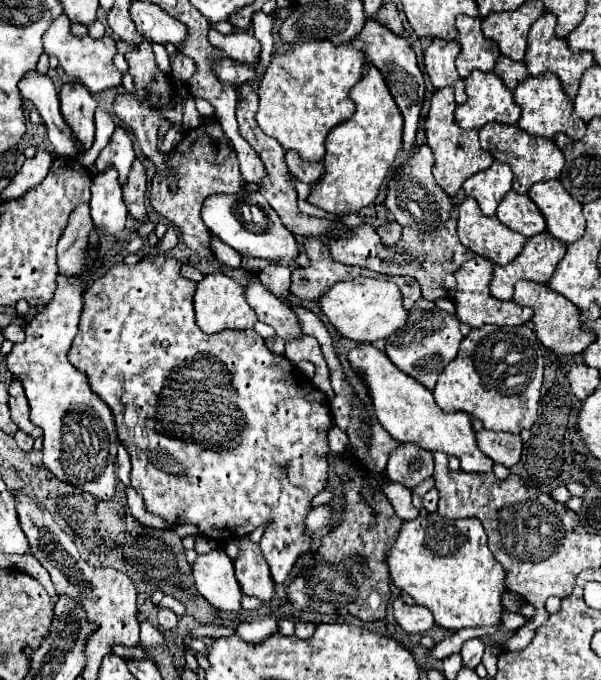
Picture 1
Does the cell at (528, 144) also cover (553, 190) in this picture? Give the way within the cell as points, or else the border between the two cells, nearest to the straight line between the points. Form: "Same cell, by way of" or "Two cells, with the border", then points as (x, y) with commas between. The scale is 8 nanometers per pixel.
Two cells, with the border (528, 194), (529, 189), (531, 189), (531, 187), (534, 184), (540, 183), (541, 181), (550, 181), (559, 178)

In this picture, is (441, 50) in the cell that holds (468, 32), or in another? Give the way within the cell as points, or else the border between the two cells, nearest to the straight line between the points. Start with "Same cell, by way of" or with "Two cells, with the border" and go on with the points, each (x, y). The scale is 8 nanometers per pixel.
Two cells, with the border (456, 40), (460, 43), (461, 52), (459, 53), (457, 60), (455, 61), (455, 65), (458, 74), (462, 78), (464, 78)

